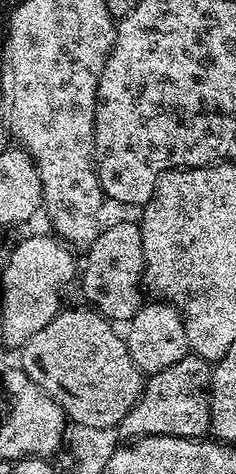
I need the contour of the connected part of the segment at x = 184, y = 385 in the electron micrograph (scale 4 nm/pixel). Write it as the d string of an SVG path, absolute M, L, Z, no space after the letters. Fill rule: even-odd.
M188 352L177 364L169 364L161 372L150 375L144 381L143 391L129 408L125 420L117 427L124 439L134 440L145 436L177 436L178 438L208 437L211 428L211 372L212 363Z

